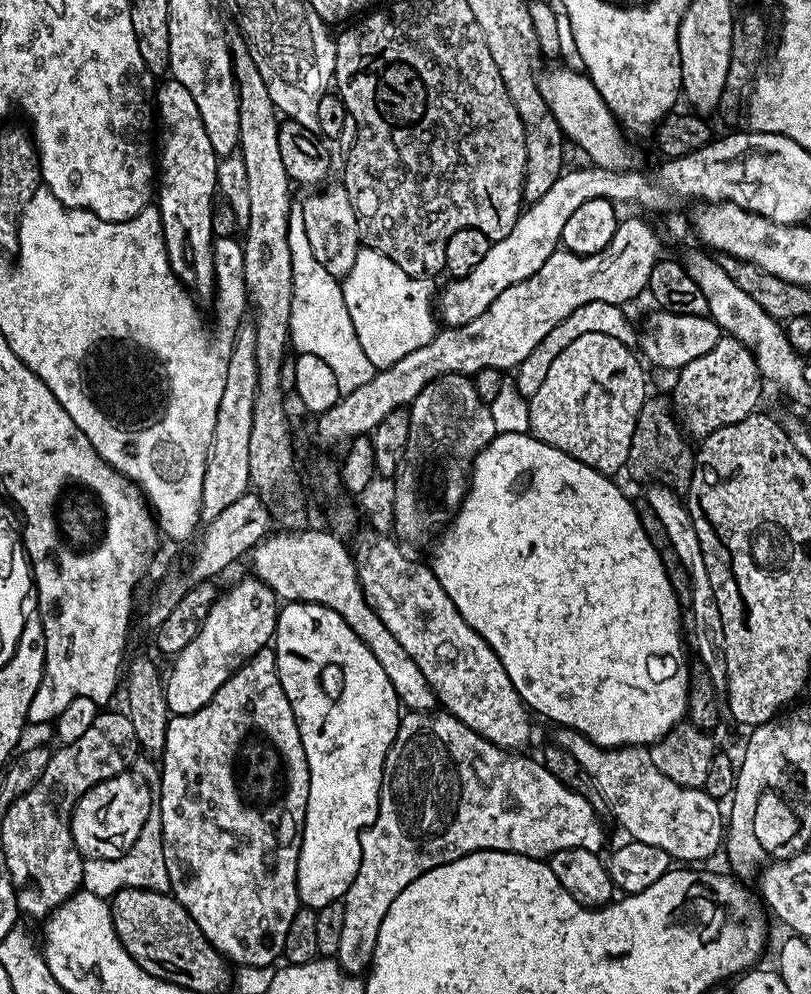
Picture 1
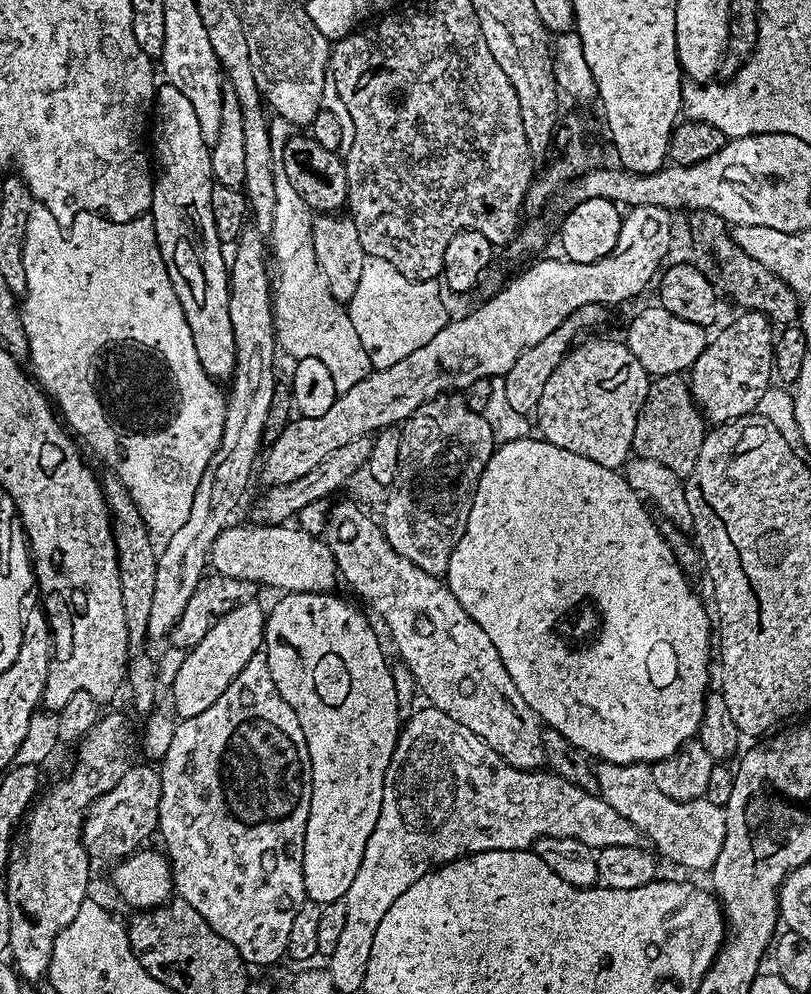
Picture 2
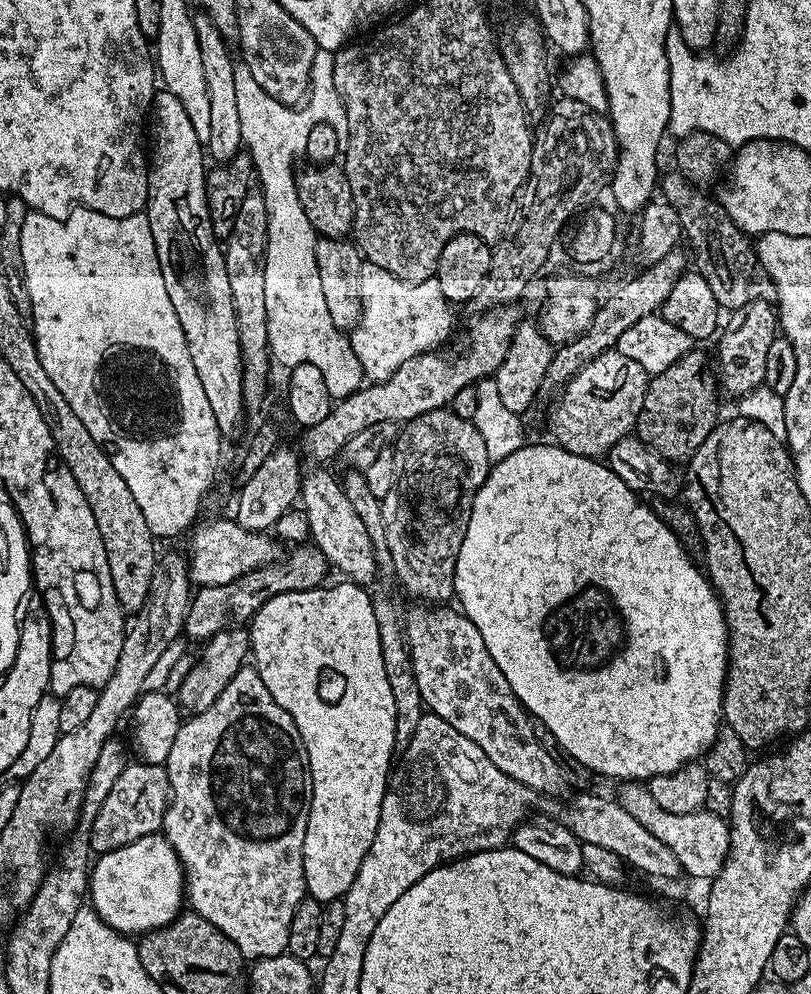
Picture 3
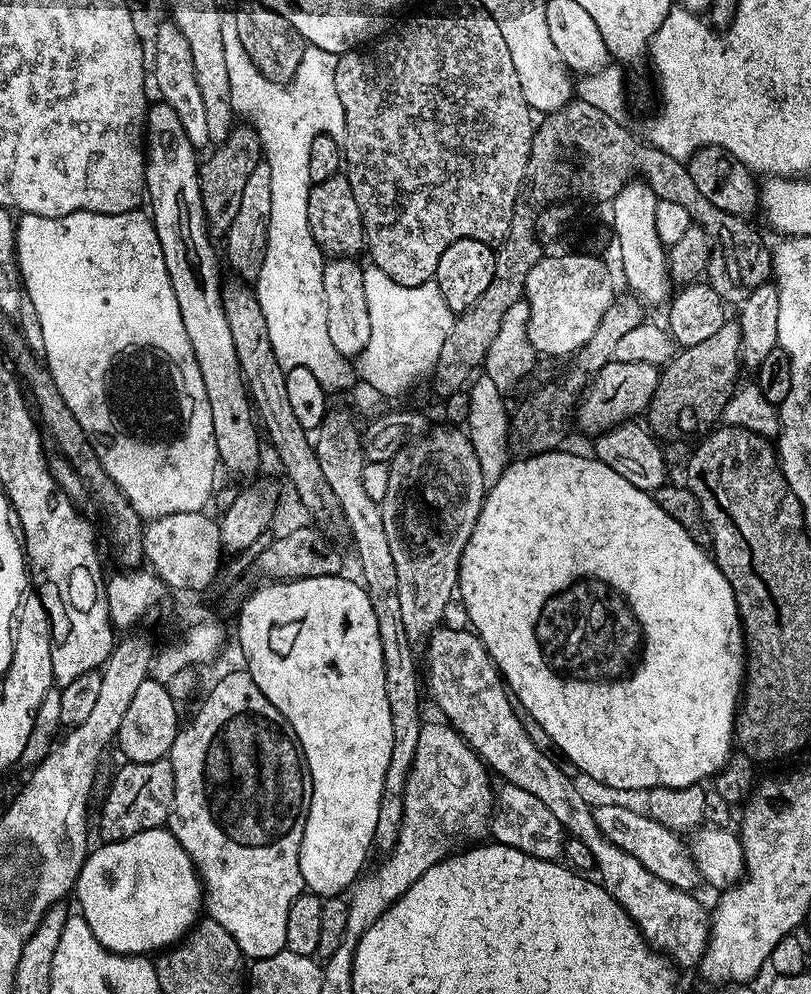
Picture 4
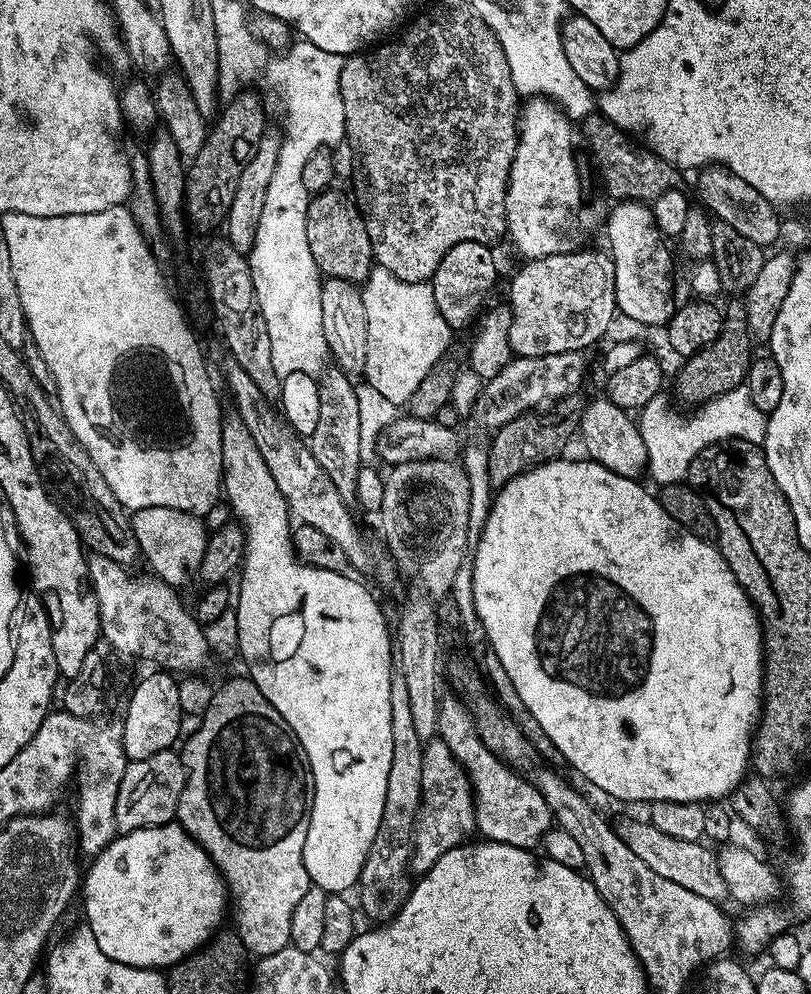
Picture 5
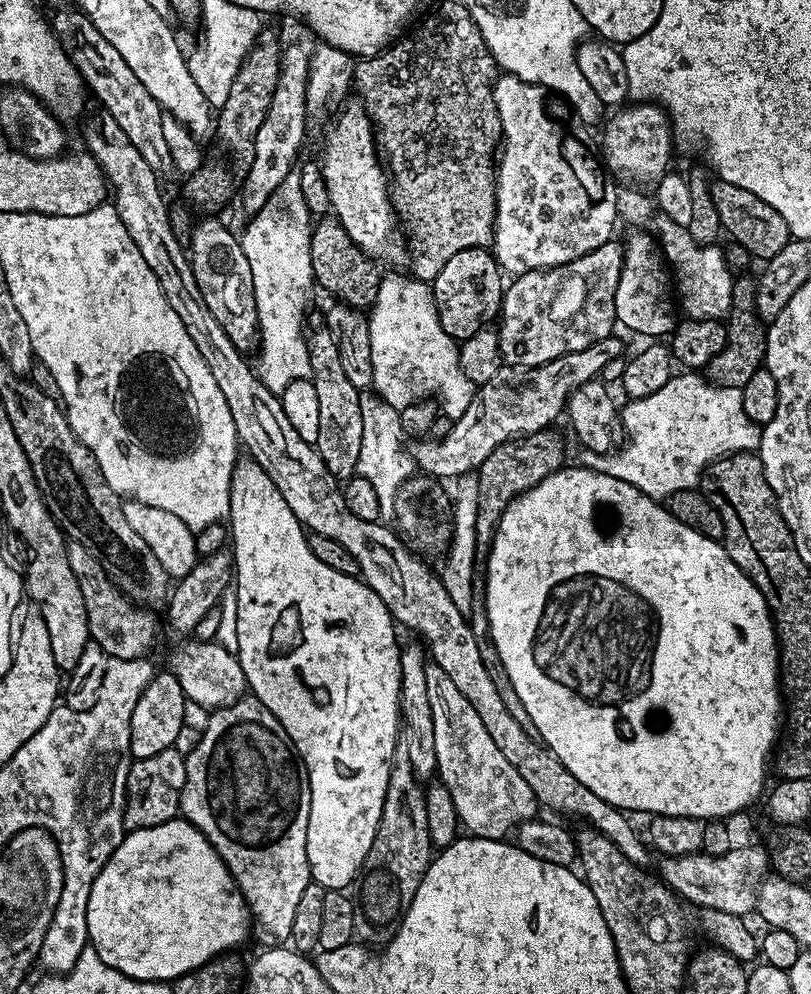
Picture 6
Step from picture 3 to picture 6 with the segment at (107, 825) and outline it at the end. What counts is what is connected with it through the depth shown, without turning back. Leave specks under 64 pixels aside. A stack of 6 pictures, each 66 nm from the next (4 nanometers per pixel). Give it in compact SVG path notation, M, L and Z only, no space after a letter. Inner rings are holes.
M173 746L150 758L133 759L126 778L126 802L124 803L124 827L128 832L139 828L158 826L167 820L177 819L180 795L186 782L186 756Z

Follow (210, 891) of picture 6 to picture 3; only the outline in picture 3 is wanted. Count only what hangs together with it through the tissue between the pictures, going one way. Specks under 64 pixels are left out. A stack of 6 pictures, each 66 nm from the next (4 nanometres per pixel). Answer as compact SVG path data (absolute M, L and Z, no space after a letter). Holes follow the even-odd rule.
M163 834L143 836L130 846L99 853L88 877L90 907L115 932L145 934L170 924L182 912L186 900L184 867Z

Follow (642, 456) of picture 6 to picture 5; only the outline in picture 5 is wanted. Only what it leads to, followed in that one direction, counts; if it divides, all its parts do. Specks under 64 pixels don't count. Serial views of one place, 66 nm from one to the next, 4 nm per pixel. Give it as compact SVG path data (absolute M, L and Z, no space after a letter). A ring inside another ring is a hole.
M747 386L723 392L720 396L704 401L689 416L671 412L666 396L655 396L638 412L640 432L648 455L646 472L657 480L657 485L681 483L687 477L694 458L698 458L698 454L702 454L707 448L715 448L729 440L745 440L759 445L764 443L768 416L758 410L758 406L754 406L754 398L750 398Z

